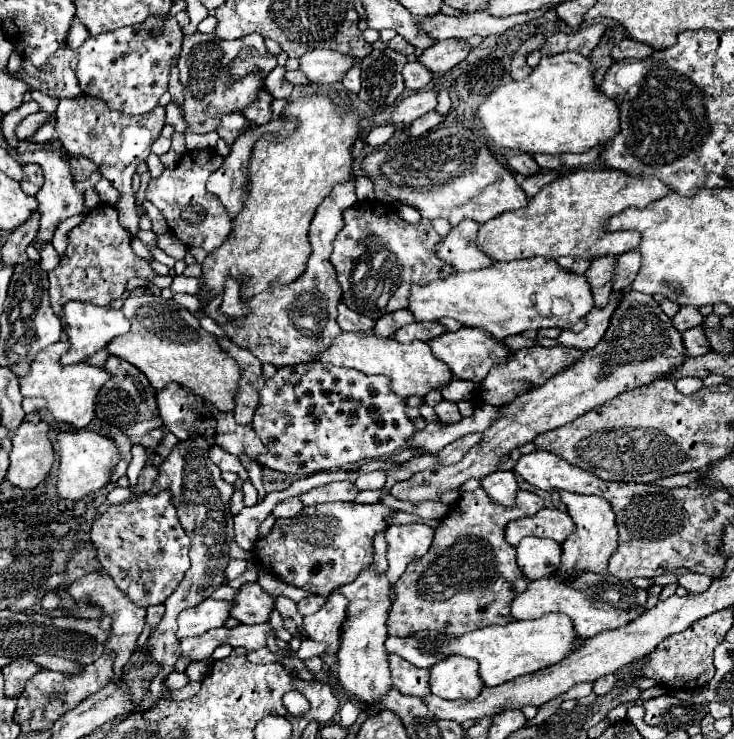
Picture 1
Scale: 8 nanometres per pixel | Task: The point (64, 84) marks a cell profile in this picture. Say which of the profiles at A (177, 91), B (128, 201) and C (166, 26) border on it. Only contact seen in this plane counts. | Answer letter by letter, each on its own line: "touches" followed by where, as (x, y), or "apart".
A: apart
B: touches (70, 97)
C: touches (76, 75)

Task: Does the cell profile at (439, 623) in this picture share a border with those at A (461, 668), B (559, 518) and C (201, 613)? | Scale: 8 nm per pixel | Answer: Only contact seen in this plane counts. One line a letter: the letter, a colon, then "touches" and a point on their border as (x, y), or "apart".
A: apart
B: touches (515, 520)
C: apart

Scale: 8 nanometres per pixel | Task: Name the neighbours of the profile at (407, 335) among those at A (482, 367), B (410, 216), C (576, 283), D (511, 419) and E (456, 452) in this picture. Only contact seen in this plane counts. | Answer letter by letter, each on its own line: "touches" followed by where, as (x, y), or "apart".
A: touches (436, 336)
B: apart
C: touches (426, 320)
D: apart
E: apart

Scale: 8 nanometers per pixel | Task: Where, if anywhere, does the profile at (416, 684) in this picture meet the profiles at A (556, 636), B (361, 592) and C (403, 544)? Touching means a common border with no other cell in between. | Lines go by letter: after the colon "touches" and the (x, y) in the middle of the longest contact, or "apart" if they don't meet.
A: touches (412, 663)
B: touches (389, 670)
C: apart

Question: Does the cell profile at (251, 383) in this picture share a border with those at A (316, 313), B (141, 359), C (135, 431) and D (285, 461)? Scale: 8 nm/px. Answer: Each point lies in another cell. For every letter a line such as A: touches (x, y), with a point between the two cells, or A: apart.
A: touches (245, 348)
B: touches (235, 363)
C: apart
D: touches (258, 402)

